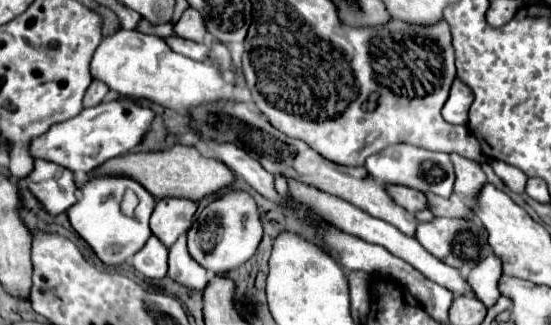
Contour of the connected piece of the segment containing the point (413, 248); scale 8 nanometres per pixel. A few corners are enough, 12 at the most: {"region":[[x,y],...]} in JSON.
{"region":[[284,176],[292,198],[330,224],[388,248],[454,294],[474,294],[458,268],[416,238],[338,196]]}

